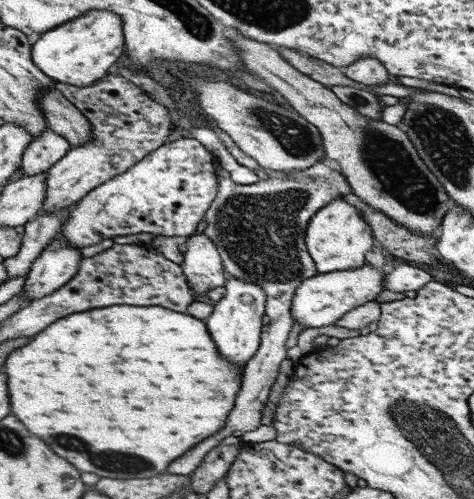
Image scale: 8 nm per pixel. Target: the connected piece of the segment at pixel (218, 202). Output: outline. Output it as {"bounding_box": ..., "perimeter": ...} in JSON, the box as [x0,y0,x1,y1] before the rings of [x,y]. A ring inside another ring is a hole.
{"bounding_box":[167,160,351,477],"perimeter":[[[323,160],[304,170],[285,172],[287,180],[269,177],[247,185],[231,181],[227,170],[217,162],[215,173],[218,180],[217,194],[203,215],[205,228],[202,232],[217,248],[226,275],[237,280],[247,280],[265,292],[265,314],[270,322],[261,327],[258,349],[243,368],[241,386],[223,428],[195,444],[189,452],[181,454],[167,466],[167,474],[179,477],[187,477],[194,472],[201,458],[235,430],[243,433],[260,425],[261,409],[279,364],[287,354],[285,339],[292,327],[289,312],[291,297],[302,280],[317,274],[304,244],[307,223],[327,202],[339,198],[339,195],[351,193],[345,178],[325,166]]]}

